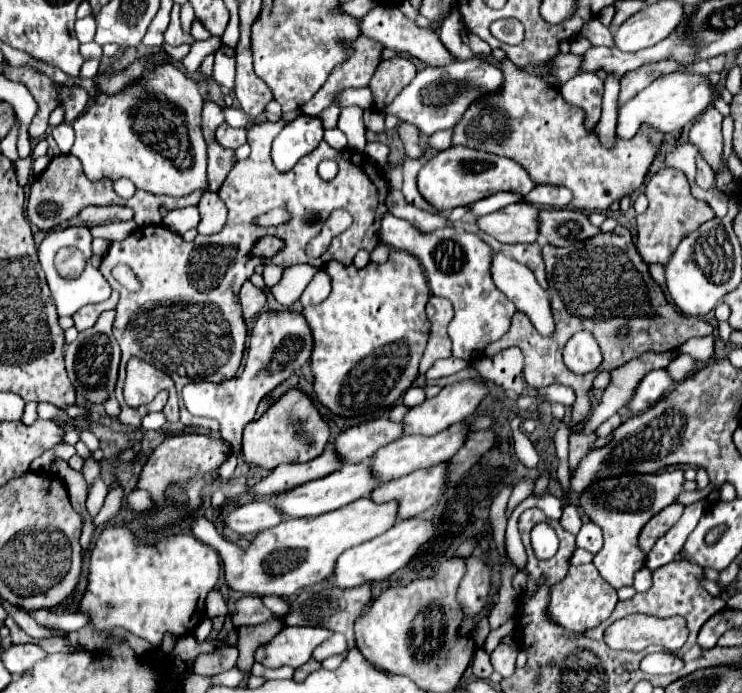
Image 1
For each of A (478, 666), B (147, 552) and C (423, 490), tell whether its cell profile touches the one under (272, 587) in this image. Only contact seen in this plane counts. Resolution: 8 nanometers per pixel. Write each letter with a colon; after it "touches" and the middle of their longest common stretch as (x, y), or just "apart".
A: apart
B: touches (212, 547)
C: touches (388, 501)

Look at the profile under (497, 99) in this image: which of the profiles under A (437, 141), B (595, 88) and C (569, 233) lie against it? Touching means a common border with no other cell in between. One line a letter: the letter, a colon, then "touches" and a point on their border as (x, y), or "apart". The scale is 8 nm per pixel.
A: touches (451, 137)
B: touches (576, 106)
C: touches (578, 210)

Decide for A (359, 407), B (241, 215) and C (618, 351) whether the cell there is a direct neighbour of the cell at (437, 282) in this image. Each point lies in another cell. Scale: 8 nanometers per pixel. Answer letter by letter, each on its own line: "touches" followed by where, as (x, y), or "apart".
A: touches (419, 262)
B: touches (380, 226)
C: touches (502, 336)

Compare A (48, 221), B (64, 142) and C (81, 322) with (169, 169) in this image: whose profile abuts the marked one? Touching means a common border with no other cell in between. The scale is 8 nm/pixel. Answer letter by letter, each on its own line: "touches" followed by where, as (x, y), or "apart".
A: touches (85, 173)
B: touches (74, 137)
C: apart

